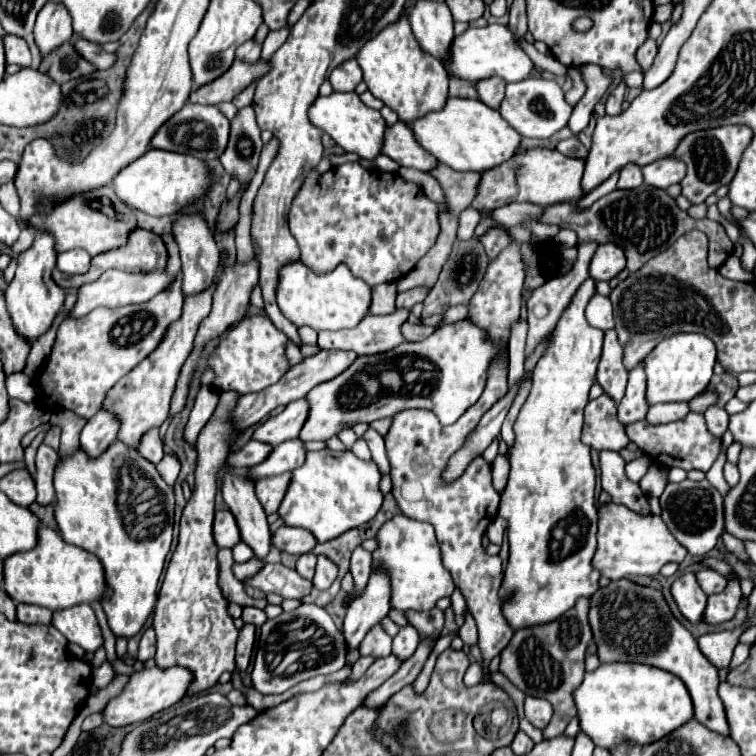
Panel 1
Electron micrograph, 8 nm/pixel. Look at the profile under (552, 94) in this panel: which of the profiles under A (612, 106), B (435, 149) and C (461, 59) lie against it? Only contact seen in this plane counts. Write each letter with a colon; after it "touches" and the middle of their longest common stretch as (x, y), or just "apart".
A: apart
B: touches (508, 123)
C: touches (519, 80)

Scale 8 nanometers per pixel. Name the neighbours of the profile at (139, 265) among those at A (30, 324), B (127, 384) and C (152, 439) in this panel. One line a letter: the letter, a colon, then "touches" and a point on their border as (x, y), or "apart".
A: touches (55, 281)
B: apart
C: apart

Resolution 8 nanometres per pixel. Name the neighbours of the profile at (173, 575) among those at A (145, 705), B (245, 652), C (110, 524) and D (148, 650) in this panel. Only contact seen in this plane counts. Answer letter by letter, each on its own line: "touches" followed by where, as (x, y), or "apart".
A: touches (181, 667)
B: touches (234, 650)
C: touches (157, 596)
D: touches (155, 639)

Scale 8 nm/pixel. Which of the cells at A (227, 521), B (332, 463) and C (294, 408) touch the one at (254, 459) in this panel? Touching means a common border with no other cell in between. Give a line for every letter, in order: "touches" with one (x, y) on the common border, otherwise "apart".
A: apart
B: apart
C: touches (263, 441)

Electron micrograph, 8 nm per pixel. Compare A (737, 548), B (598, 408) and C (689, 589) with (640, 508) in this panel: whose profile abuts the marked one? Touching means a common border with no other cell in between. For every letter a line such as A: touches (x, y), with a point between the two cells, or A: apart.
A: apart
B: touches (609, 450)
C: apart

